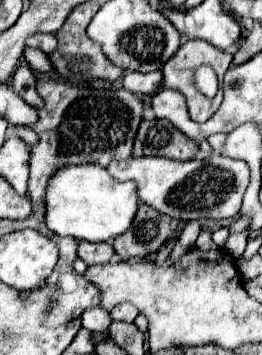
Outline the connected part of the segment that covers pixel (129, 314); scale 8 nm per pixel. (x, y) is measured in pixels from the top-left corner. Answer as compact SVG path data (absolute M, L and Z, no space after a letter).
M117 305L113 311L111 311L111 319L113 321L135 321L135 317L139 315L139 311L133 307L133 305Z

